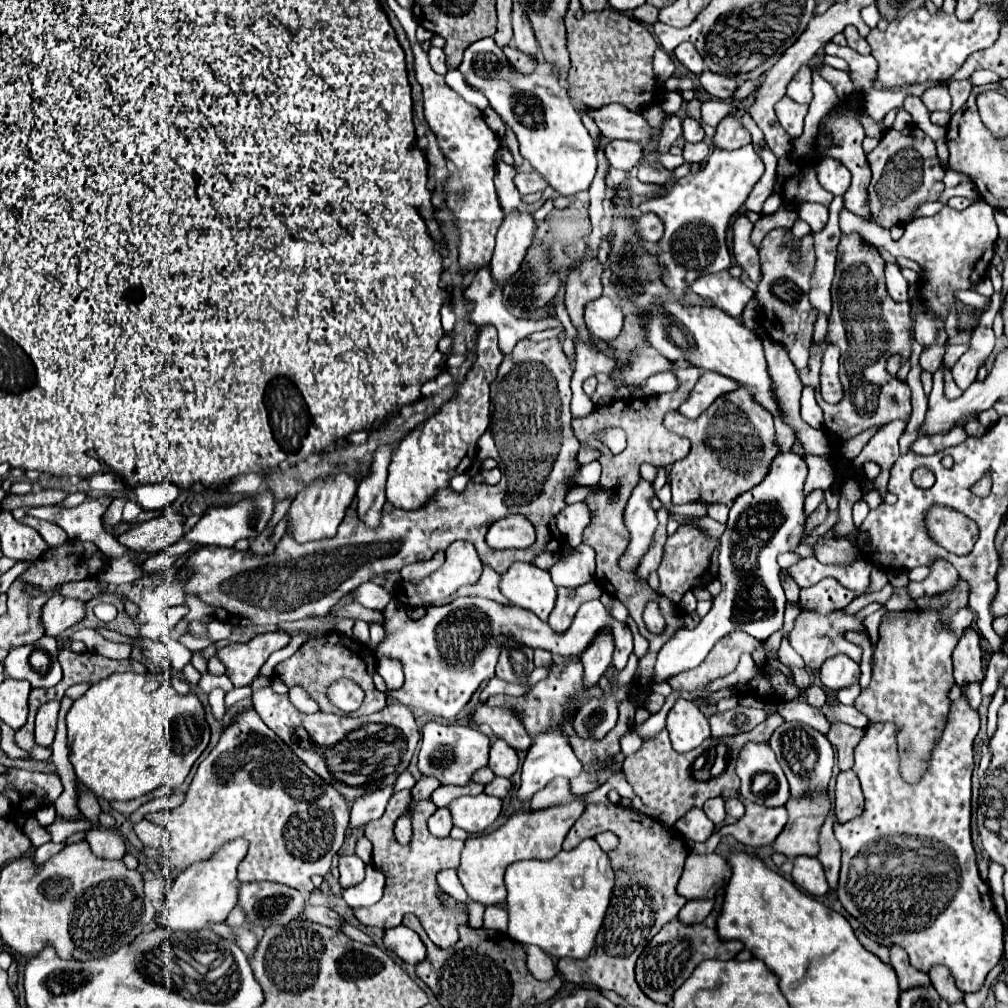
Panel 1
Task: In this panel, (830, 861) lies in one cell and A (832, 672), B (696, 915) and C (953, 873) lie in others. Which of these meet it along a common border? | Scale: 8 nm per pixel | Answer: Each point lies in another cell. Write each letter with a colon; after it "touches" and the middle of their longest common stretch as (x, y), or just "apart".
A: apart
B: apart
C: touches (840, 854)

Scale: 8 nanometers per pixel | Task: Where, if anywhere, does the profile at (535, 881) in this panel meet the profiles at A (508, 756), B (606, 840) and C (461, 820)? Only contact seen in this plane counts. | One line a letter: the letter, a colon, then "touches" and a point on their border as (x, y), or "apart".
A: apart
B: touches (600, 846)
C: apart

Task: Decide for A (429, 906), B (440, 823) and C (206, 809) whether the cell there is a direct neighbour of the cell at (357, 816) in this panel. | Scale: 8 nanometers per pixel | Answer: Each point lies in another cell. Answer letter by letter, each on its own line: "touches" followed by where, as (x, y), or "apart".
A: touches (383, 811)
B: apart
C: touches (348, 817)

